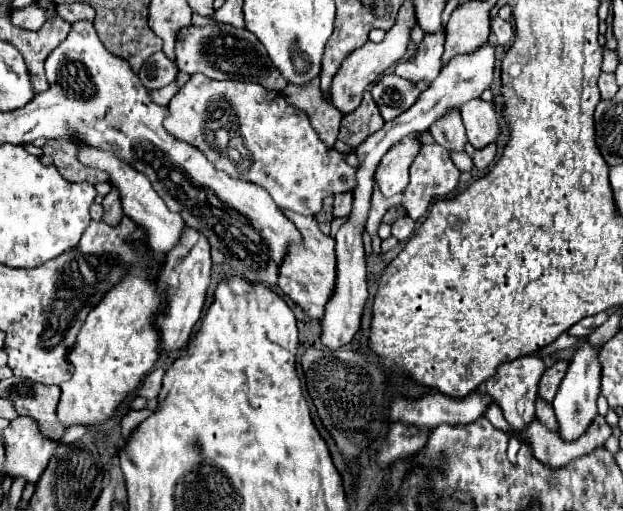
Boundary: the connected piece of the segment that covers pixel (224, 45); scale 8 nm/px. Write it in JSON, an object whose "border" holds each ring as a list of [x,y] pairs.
{"border":[[[229,24],[213,26],[185,26],[177,32],[175,40],[175,62],[181,72],[195,74],[201,72],[213,80],[237,80],[237,82],[259,82],[269,90],[281,92],[287,86],[287,80],[275,70],[267,50],[257,40],[255,34],[245,28],[235,28]]]}

